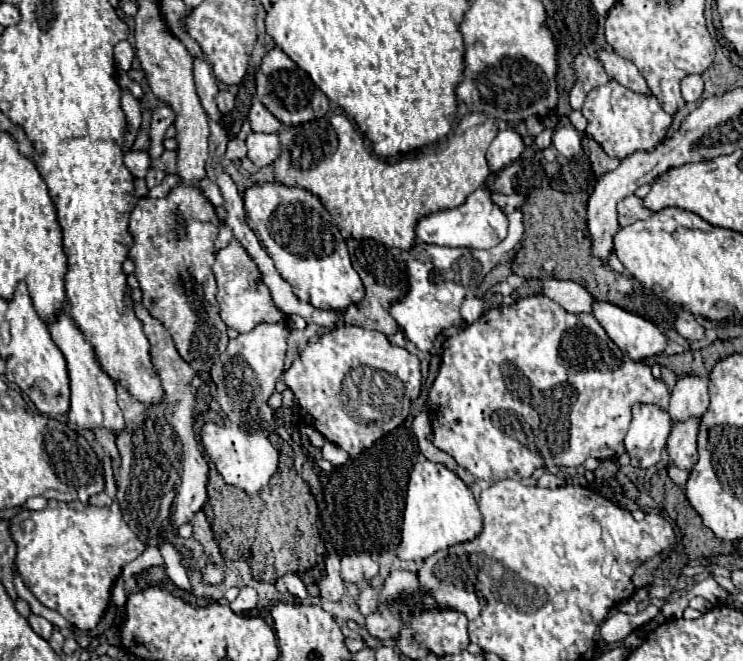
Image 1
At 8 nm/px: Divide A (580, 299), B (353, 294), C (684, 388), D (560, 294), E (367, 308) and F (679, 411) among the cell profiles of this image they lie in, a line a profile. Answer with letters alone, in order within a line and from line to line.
A D
B
C F
E

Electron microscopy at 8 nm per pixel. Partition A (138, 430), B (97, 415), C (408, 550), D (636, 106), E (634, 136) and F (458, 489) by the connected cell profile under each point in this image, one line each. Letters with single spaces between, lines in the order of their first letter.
A
B
C F
D E

